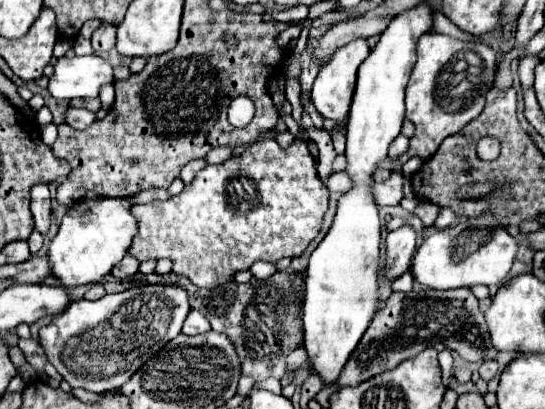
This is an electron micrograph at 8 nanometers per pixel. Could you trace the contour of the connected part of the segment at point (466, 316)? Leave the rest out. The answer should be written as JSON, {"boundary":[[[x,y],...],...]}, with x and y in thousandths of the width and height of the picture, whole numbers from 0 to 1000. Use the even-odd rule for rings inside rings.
{"boundary":[[[774,707],[767,711],[767,721],[760,711],[719,716],[705,756],[686,770],[679,800],[672,804],[672,819],[664,824],[664,839],[657,839],[657,848],[650,853],[642,888],[635,888],[635,907],[628,907],[628,927],[620,927],[617,941],[657,941],[668,927],[694,917],[697,907],[723,902],[741,878],[752,878],[782,848],[796,844],[840,858],[844,873],[862,888],[910,878],[914,858],[899,839],[888,765],[877,756],[877,731],[862,707]]]}

